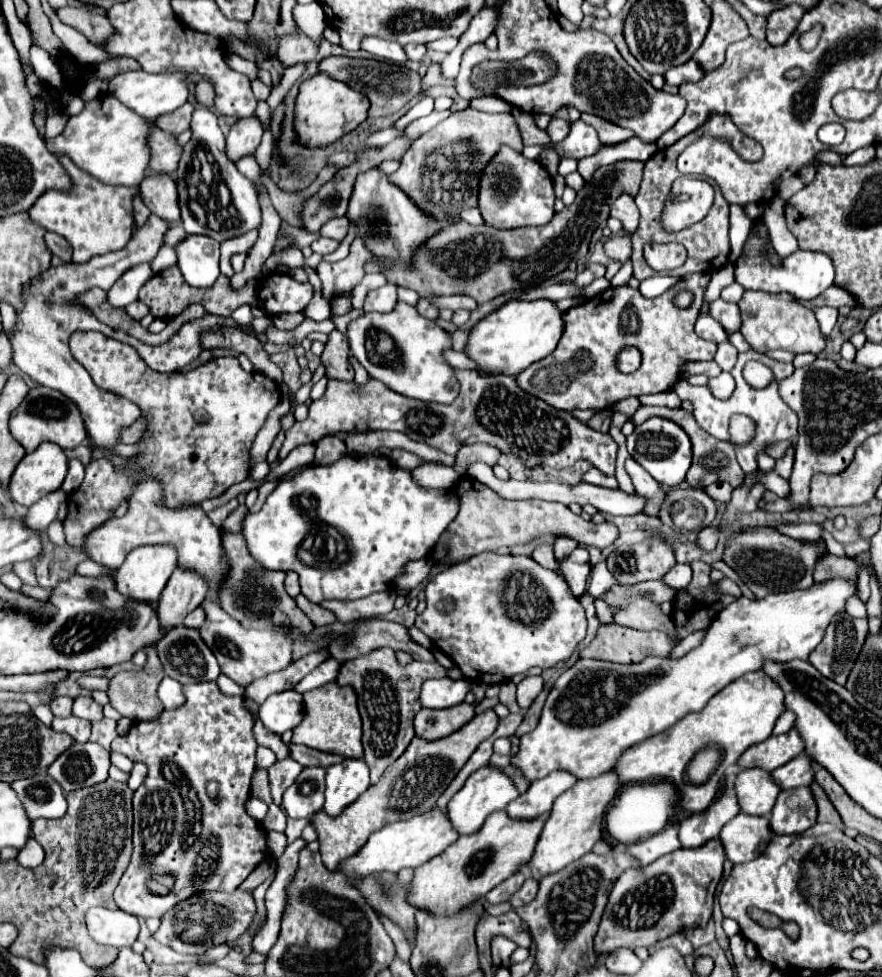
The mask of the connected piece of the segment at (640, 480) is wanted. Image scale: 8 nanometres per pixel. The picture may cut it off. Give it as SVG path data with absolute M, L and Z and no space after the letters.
M627 458L625 468L627 468L627 472L629 472L631 480L633 480L633 486L635 486L637 494L645 498L645 514L651 516L651 518L659 518L661 504L665 502L667 492L641 466L637 466L637 462L633 458Z

